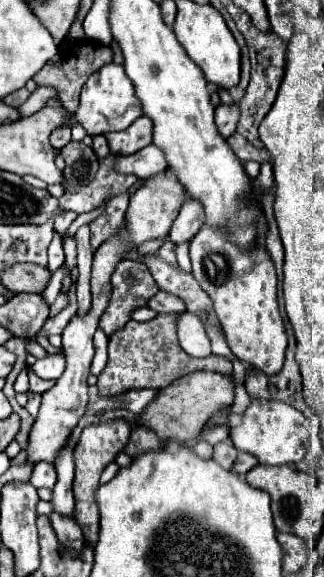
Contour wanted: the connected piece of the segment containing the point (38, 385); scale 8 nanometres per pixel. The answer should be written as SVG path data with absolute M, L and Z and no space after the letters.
M32 370L28 372L28 376L30 376L30 392L34 392L34 394L44 394L46 390L50 390L54 386L54 380L36 378L36 374L32 374Z

